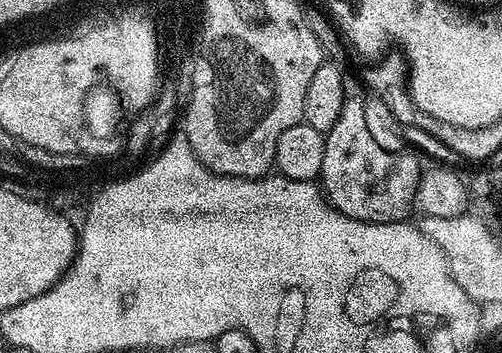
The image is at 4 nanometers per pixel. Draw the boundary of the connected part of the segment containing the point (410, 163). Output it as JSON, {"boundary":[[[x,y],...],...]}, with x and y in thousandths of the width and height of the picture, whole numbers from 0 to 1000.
{"boundary":[[[693,275],[679,297],[679,326],[663,351],[663,365],[647,377],[647,445],[639,456],[639,538],[653,575],[687,603],[697,620],[729,632],[791,632],[813,618],[827,586],[827,550],[835,521],[839,470],[827,439],[803,425],[763,422],[743,399],[733,357],[727,354],[727,309],[721,278]]]}

